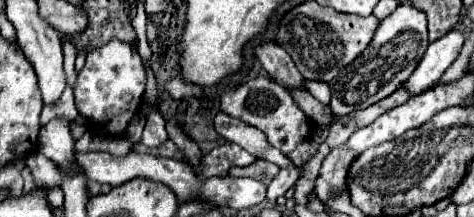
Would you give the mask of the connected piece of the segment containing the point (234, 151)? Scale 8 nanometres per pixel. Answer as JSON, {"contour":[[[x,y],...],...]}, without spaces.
{"contour":[[[226,142],[204,156],[202,168],[198,170],[198,174],[206,176],[206,178],[208,176],[224,176],[230,166],[248,166],[252,162],[256,162],[256,156],[252,156],[238,144]]]}

